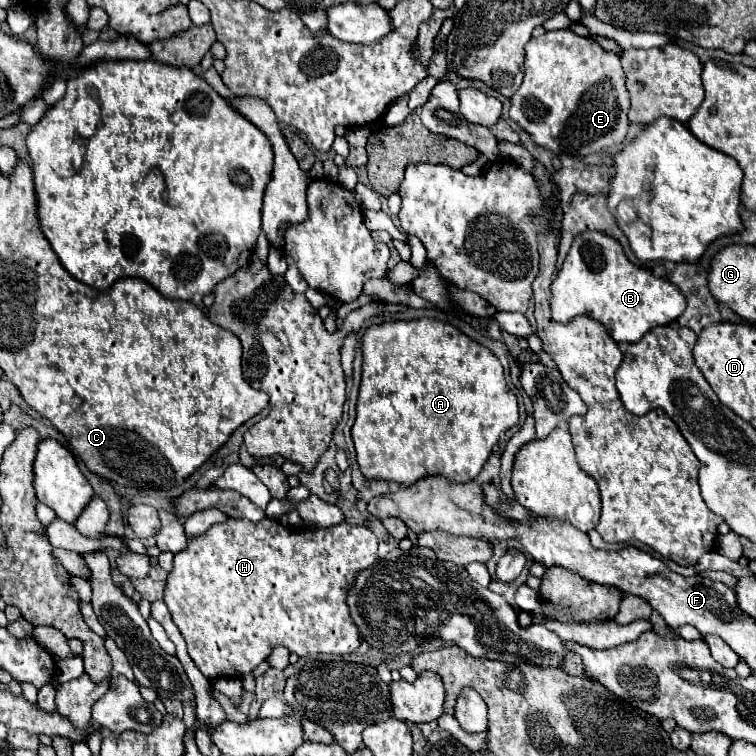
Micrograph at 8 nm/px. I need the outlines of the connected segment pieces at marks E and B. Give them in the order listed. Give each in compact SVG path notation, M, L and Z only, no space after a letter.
M570 28L546 32L538 38L532 38L526 44L526 62L524 62L524 82L510 98L510 118L518 122L536 144L568 156L588 156L602 152L612 144L622 144L628 132L628 92L624 88L624 70L620 56L612 50L604 50L596 40L582 38Z
M582 232L574 238L550 290L550 308L556 322L590 316L598 320L618 344L632 344L640 340L652 328L674 322L686 308L682 292L672 282L656 278L648 270L634 266L626 258L622 246L602 232Z

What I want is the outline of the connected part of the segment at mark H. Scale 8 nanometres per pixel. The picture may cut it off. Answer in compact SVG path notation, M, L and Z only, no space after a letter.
M264 518L260 522L250 520L228 520L224 524L212 524L204 534L200 536L188 536L188 546L174 556L174 566L168 574L166 588L164 588L164 602L172 614L172 620L176 622L180 634L186 640L188 654L198 666L198 670L208 678L216 680L222 676L228 678L240 678L248 672L252 672L260 662L264 662L270 652L276 646L286 646L290 652L298 656L310 656L310 654L350 654L360 646L360 632L348 612L346 594L348 588L352 588L352 580L356 578L356 572L372 566L376 562L376 550L378 550L378 538L366 528L366 526L354 526L348 522L342 522L338 526L330 528L284 528L280 522L272 518Z

